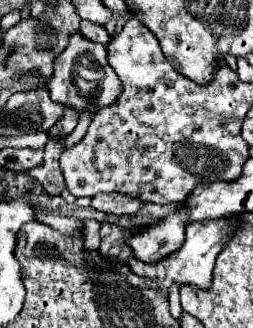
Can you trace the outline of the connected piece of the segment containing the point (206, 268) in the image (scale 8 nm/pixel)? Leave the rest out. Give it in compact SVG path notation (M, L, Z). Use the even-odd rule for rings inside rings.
M225 218L189 224L187 226L187 232L185 232L187 238L185 238L185 242L181 244L179 250L175 250L173 254L169 254L167 258L155 264L146 264L135 260L135 258L129 258L129 264L131 264L131 268L137 274L143 274L143 277L155 280L158 289L166 295L168 295L169 286L173 282L177 282L179 286L181 284L195 284L199 288L209 288L211 286L211 272L213 272L213 266L215 266L215 258L221 252L221 248L225 246L227 238L231 236L233 226L235 224L231 220L225 220Z

